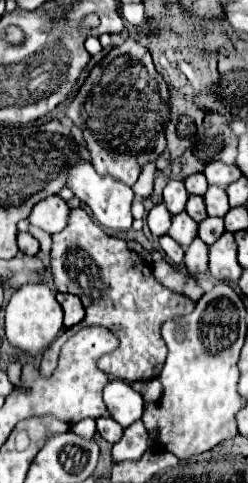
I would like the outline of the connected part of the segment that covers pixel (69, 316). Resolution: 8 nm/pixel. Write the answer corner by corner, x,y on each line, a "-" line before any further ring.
58,292
56,300
58,300
58,304
64,310
64,326
66,328
78,324
84,318
84,306
82,306
78,296
74,296
74,294
60,294

